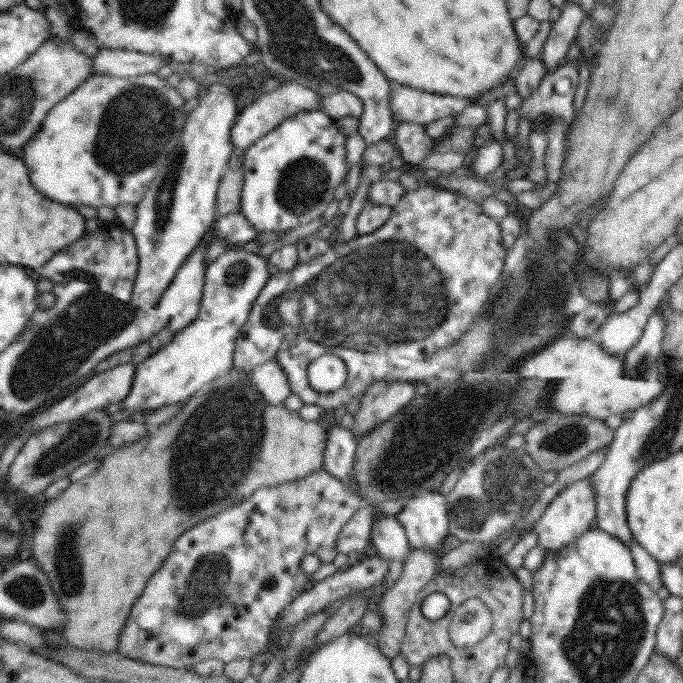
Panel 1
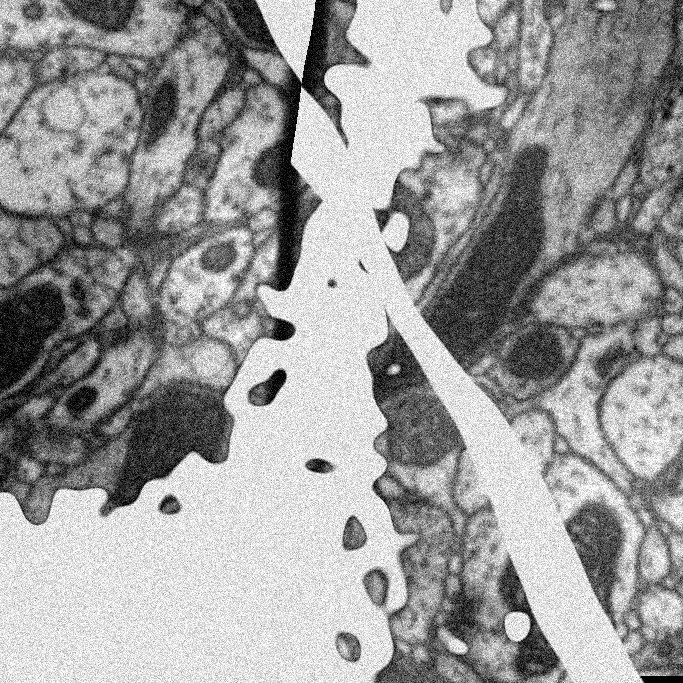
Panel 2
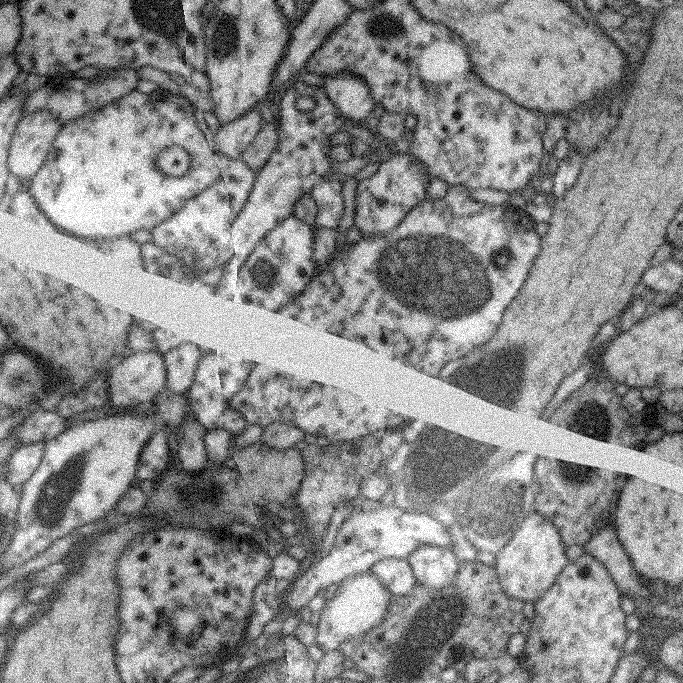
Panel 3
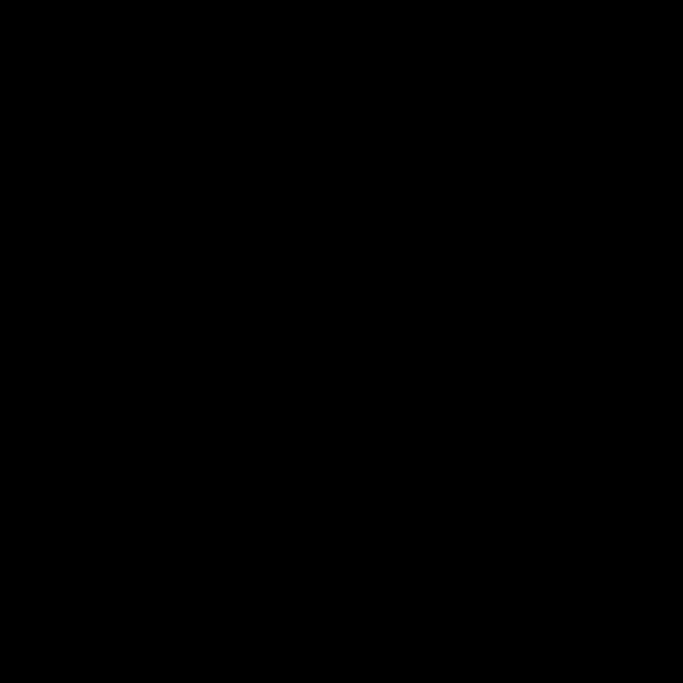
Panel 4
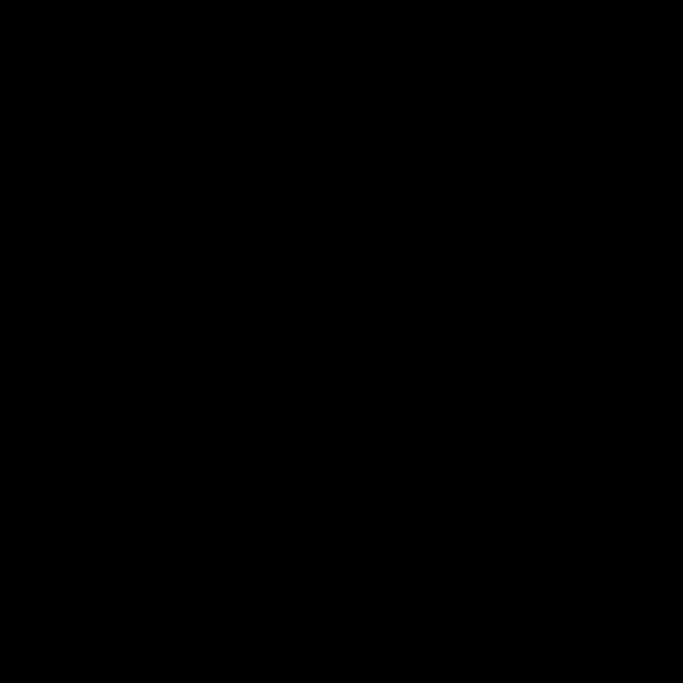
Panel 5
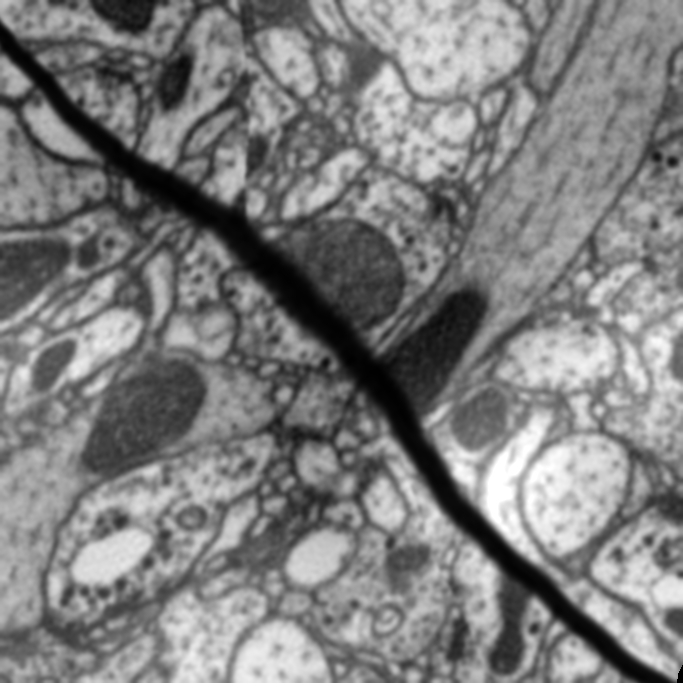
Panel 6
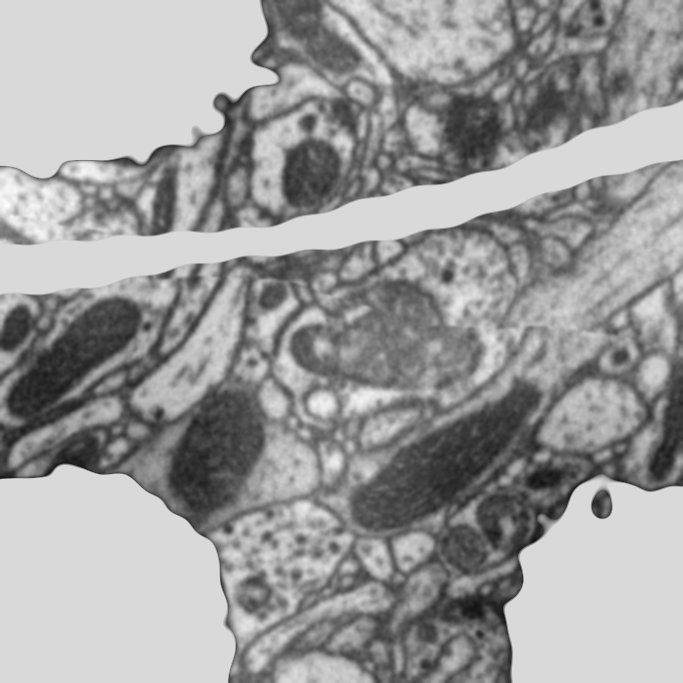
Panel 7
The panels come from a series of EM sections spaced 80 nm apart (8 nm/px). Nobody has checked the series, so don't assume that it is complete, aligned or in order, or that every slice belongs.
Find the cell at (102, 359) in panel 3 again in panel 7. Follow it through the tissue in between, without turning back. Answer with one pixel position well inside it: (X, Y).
(0, 182)

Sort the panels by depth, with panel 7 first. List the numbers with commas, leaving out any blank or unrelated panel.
7, 1, 2, 6, 3

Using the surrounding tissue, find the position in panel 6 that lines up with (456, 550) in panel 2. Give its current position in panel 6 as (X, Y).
(453, 534)

